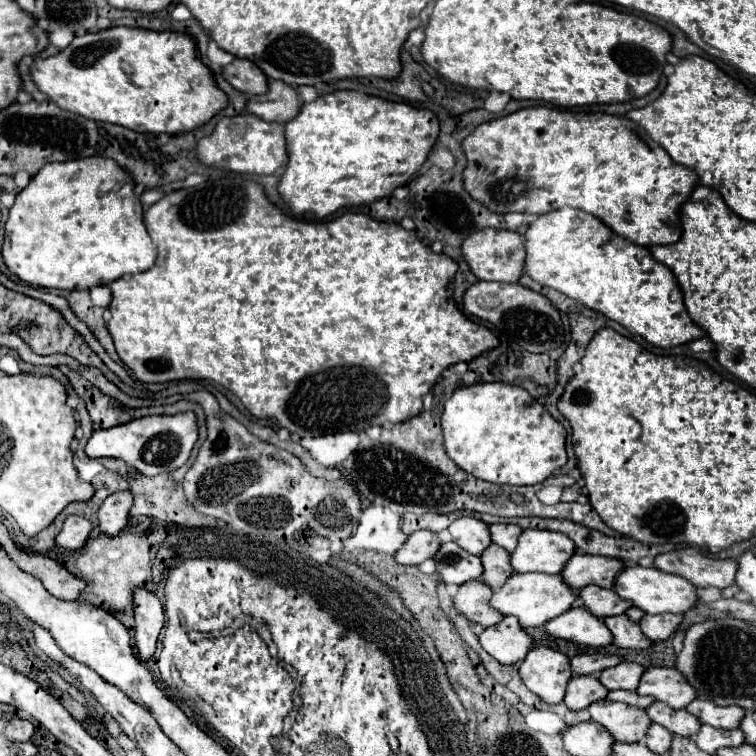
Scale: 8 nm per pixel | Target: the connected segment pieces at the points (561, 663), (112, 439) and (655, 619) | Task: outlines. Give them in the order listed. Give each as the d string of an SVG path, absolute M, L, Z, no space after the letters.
M545 646L533 648L527 654L519 666L519 674L525 686L547 704L559 704L563 700L567 682L573 676L569 670L569 656Z
M179 412L173 416L143 416L137 420L129 420L121 426L113 426L107 430L95 430L93 436L87 442L87 456L101 458L111 456L125 460L129 466L139 470L145 476L157 476L157 474L169 474L177 468L181 468L187 460L197 442L197 416L195 412Z
M657 614L657 616L643 616L643 620L639 622L641 624L641 630L645 632L647 638L651 638L653 642L657 640L667 640L681 624L683 616L681 614Z

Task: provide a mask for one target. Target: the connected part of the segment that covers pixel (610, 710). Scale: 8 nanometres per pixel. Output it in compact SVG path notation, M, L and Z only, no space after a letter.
M611 700L593 702L589 712L595 722L609 728L617 742L641 742L651 724L645 710Z

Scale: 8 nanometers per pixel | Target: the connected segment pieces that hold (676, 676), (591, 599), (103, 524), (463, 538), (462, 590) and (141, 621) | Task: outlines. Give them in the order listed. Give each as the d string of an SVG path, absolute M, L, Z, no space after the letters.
M649 668L637 688L641 696L653 696L671 708L687 708L695 700L693 686L677 672L677 668Z
M593 584L581 588L579 602L585 608L589 608L595 616L601 616L601 618L623 614L629 606L633 606L633 604L629 604L629 600L621 600L619 596L613 596L611 588L597 588Z
M129 490L107 496L97 512L101 532L105 532L109 536L117 536L127 524L131 506L133 506L133 494Z
M473 516L455 520L449 526L449 532L451 532L453 542L457 542L461 548L465 548L467 552L477 554L477 556L481 556L481 552L485 552L485 548L491 544L489 524L473 518Z
M469 580L459 586L455 594L455 606L473 622L481 626L493 626L501 622L505 616L491 608L489 596L493 596L493 590L483 580Z
M133 590L133 610L135 610L135 646L141 660L149 660L155 652L159 630L163 628L163 608L159 598L145 590Z

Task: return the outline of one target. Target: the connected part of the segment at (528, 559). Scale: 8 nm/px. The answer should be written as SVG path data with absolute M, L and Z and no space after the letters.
M525 530L519 538L517 548L511 552L511 566L515 572L545 572L561 574L567 560L575 554L575 544L569 536L551 530Z

